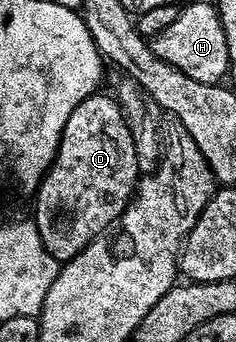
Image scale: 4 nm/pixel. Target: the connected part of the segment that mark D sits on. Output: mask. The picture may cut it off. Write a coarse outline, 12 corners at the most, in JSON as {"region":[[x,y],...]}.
{"region":[[118,100],[69,114],[33,219],[66,262],[141,179]]}

